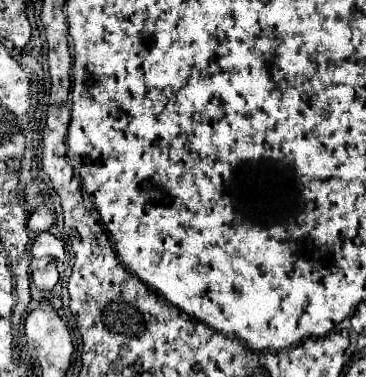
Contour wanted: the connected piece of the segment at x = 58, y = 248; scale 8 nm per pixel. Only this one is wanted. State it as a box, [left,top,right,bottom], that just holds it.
[31,231,65,260]

